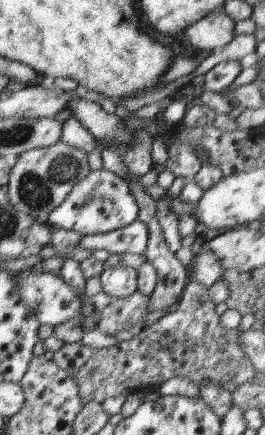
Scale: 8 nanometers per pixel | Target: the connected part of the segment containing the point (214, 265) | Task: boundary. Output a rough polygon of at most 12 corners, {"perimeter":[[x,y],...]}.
{"perimeter":[[200,244],[188,266],[189,280],[209,289],[223,268]]}

